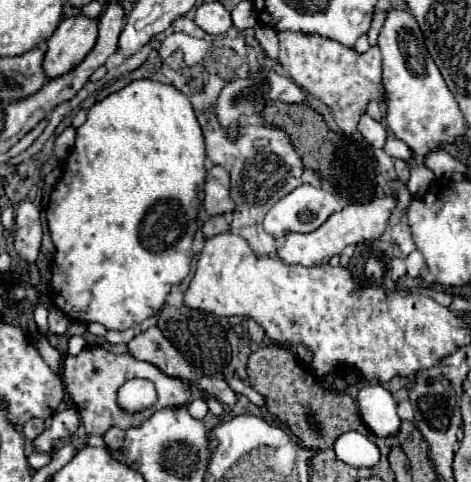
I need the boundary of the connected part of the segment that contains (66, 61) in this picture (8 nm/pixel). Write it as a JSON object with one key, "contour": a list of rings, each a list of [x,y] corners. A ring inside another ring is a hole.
{"contour":[[[72,16],[58,24],[48,38],[48,50],[44,54],[42,70],[48,80],[64,76],[76,68],[86,54],[94,48],[98,38],[98,22],[86,16]]]}

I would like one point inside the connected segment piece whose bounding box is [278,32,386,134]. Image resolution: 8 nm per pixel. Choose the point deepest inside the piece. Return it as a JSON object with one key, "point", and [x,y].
{"point":[345,81]}

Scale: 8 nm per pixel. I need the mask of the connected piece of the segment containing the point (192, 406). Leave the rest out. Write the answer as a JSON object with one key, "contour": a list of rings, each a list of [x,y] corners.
{"contour":[[[198,398],[198,400],[192,400],[192,402],[188,404],[188,412],[190,412],[194,418],[204,418],[206,412],[208,412],[208,406],[206,406],[206,402],[204,402],[202,398]]]}

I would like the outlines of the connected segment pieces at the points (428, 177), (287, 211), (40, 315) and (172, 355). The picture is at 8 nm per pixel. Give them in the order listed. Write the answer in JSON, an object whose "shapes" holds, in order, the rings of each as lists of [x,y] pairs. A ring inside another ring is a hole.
{"shapes":[[[[412,164],[410,166],[410,178],[408,178],[408,190],[412,196],[424,196],[428,188],[434,184],[436,176],[432,170],[428,170],[424,164]]],[[[302,184],[270,208],[270,212],[264,218],[264,230],[272,234],[276,240],[286,238],[290,232],[312,232],[320,228],[328,220],[328,216],[332,216],[338,210],[340,210],[340,204],[338,204],[336,194],[330,194],[322,188],[314,188],[310,184]]],[[[38,304],[38,306],[36,306],[36,310],[34,310],[34,320],[36,320],[36,324],[38,324],[38,328],[40,328],[40,332],[42,332],[42,334],[46,334],[46,332],[48,332],[46,316],[48,316],[48,304]]],[[[156,326],[134,336],[128,342],[128,348],[134,358],[158,366],[168,376],[176,376],[182,380],[190,380],[192,376],[192,366],[180,356],[180,352],[164,338],[160,328]]]]}

